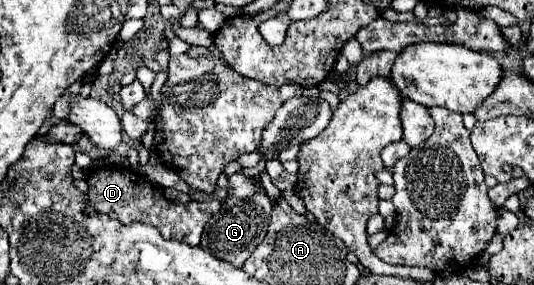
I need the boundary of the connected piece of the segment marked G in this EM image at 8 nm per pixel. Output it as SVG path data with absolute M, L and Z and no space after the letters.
M265 192L253 194L251 198L227 198L221 210L213 214L211 220L207 222L205 232L201 236L201 248L207 250L209 254L215 254L215 258L221 258L241 268L245 260L253 254L253 250L263 242L271 220L271 208L273 204Z

